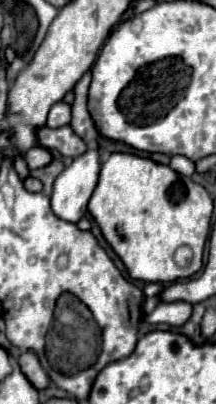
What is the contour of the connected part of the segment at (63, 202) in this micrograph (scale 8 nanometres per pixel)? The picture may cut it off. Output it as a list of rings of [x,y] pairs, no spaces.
[[[91,147],[87,153],[73,159],[69,167],[55,179],[51,193],[53,213],[69,223],[79,223],[87,211],[87,203],[99,179],[99,153]]]

